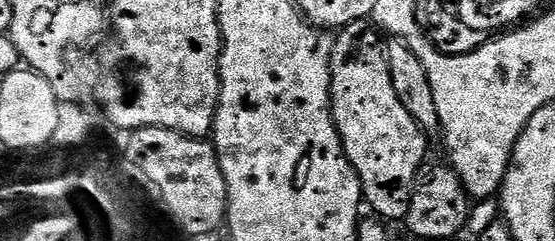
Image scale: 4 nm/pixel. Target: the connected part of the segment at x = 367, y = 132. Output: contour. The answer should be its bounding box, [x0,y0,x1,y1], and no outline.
[331,21,428,219]

